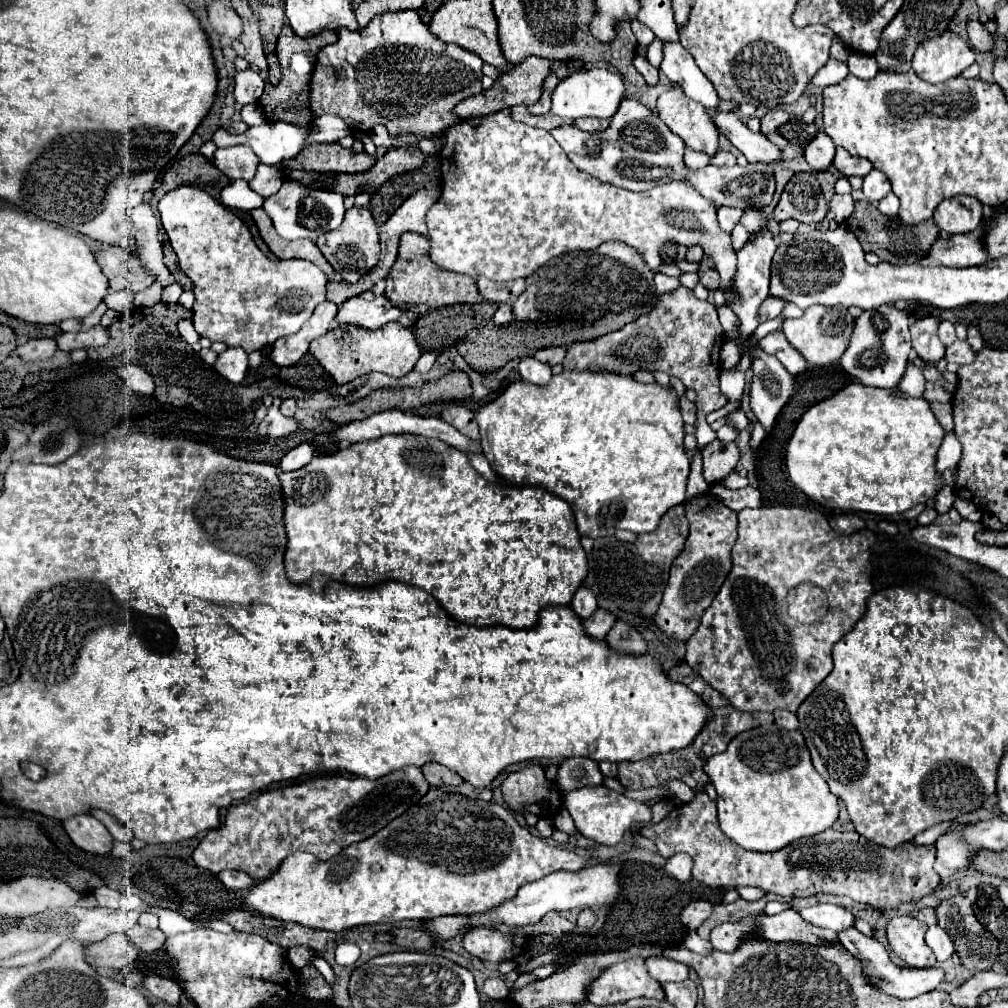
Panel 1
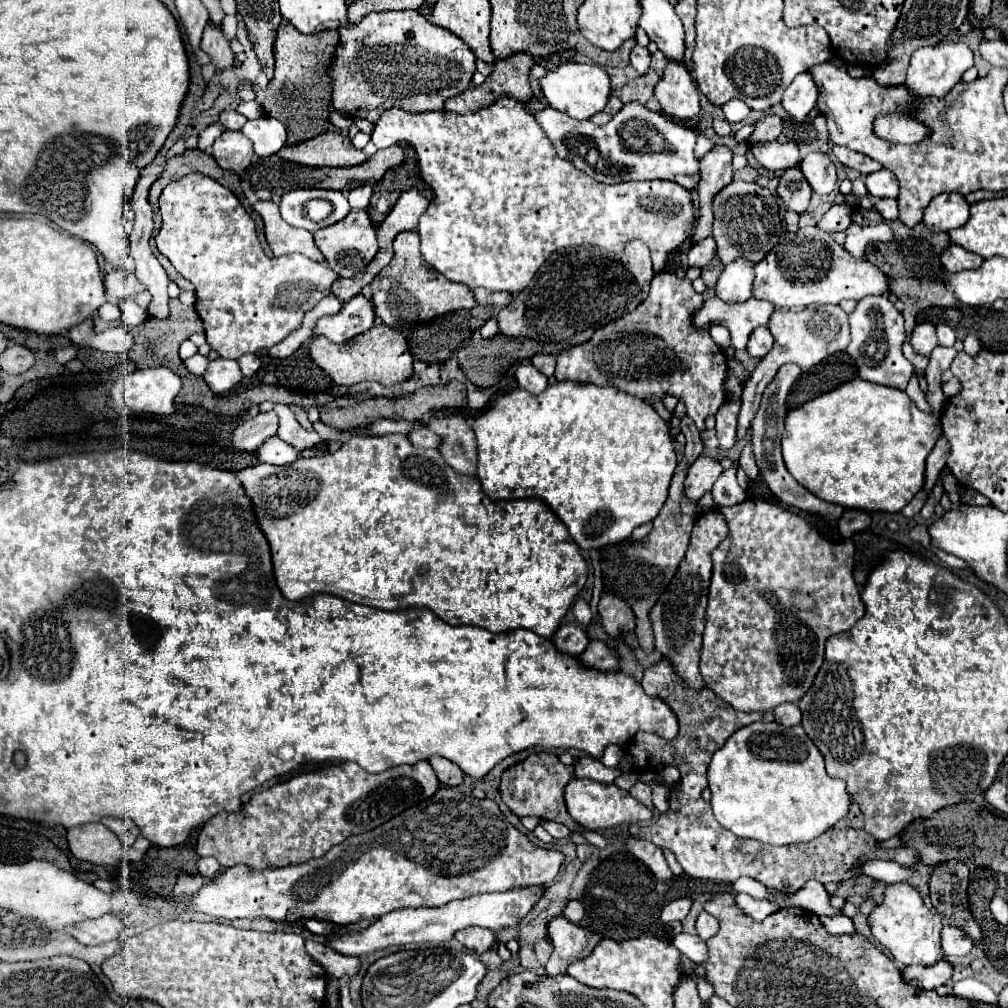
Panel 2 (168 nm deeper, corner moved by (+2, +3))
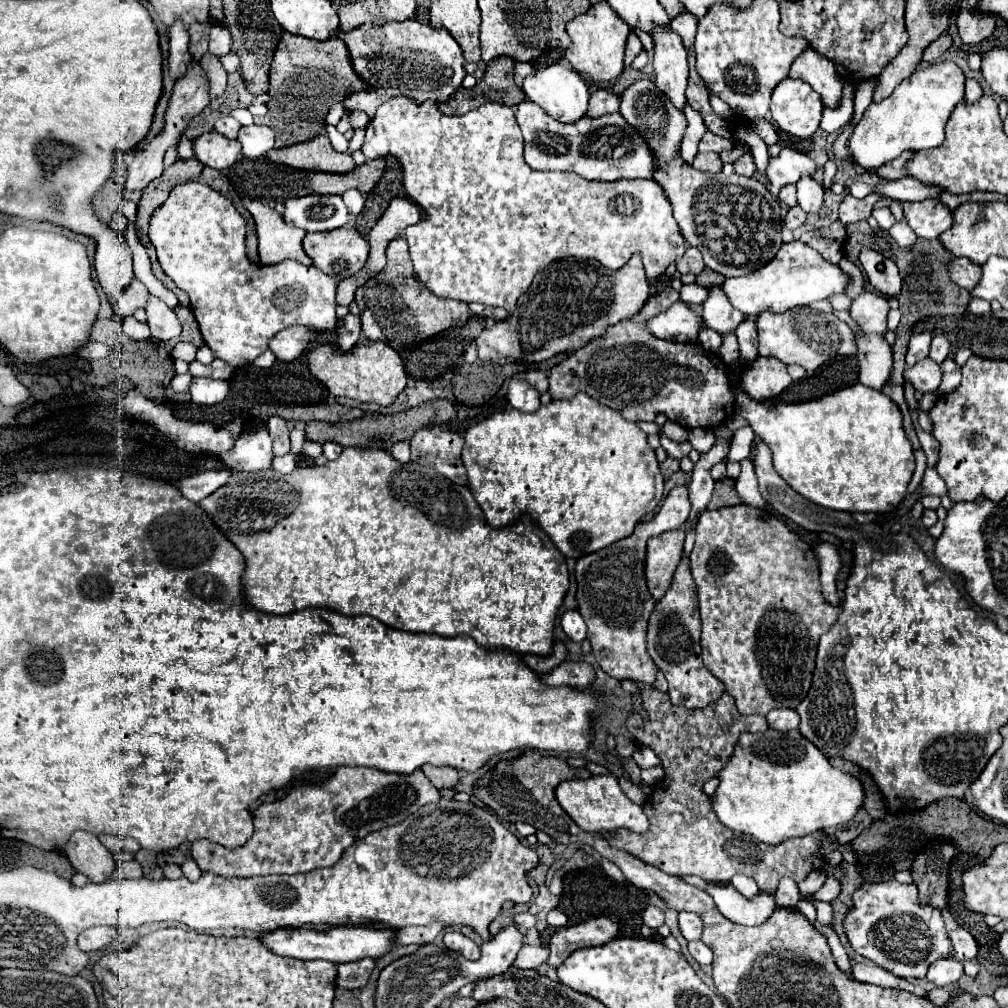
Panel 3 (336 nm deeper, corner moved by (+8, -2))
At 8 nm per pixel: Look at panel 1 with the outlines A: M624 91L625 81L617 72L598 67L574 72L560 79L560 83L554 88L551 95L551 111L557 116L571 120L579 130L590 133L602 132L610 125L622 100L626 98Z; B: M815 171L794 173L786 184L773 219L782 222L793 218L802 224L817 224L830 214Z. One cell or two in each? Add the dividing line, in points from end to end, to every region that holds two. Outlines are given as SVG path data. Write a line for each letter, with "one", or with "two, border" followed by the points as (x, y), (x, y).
A: two, border (610, 119), (593, 116), (579, 117), (572, 121)
B: one

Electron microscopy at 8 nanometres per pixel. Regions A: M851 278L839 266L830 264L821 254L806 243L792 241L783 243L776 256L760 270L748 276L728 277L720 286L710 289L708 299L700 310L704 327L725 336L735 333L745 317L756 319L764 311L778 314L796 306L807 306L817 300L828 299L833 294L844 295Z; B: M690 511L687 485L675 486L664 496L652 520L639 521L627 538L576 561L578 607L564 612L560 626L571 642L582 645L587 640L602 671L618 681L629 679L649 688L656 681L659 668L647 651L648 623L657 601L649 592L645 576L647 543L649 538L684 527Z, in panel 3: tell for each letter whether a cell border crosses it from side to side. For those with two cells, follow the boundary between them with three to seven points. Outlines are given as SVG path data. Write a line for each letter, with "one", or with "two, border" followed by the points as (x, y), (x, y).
A: two, border (719, 286), (729, 302), (744, 317)
B: two, border (577, 608), (586, 626), (586, 639)

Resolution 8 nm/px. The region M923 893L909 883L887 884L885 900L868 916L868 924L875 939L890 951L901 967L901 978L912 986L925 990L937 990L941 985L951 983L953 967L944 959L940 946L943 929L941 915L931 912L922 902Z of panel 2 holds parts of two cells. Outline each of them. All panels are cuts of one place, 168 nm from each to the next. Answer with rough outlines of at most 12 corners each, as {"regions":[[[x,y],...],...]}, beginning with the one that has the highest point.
{"regions":[[[909,883],[868,916],[900,967],[942,960],[941,915]],[[951,963],[901,967],[901,978],[916,988],[937,990],[952,982]]]}

